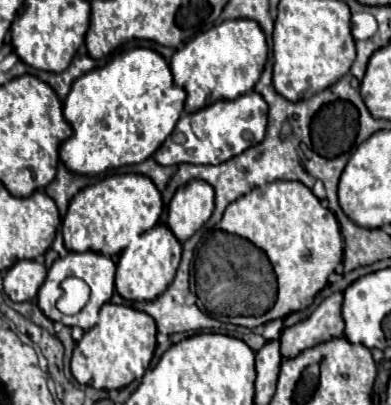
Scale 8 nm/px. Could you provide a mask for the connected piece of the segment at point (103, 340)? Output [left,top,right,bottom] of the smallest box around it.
[71,303,157,389]

